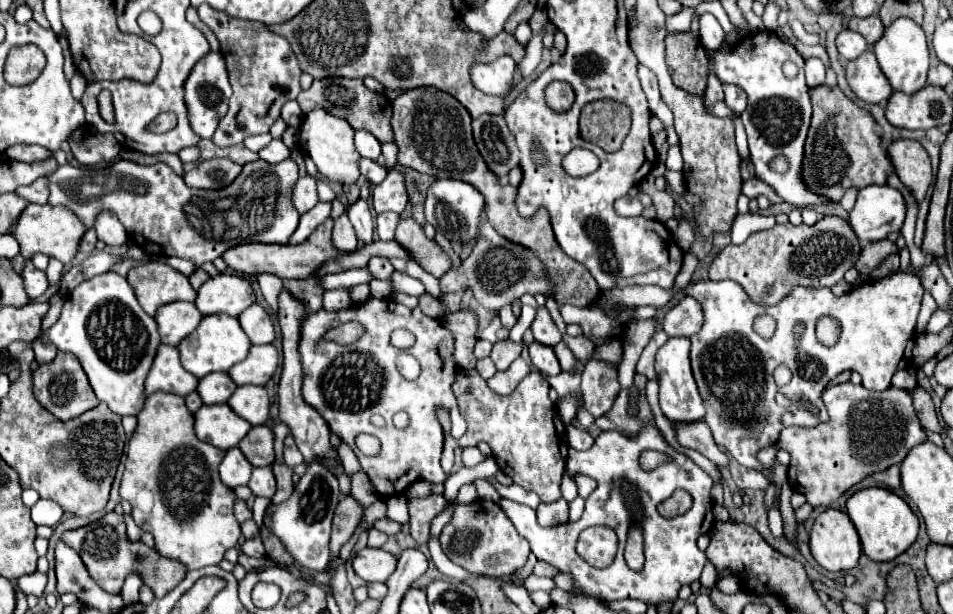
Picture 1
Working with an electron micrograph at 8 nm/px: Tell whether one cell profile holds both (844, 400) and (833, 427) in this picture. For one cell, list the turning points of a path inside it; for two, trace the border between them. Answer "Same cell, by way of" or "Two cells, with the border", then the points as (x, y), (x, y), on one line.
Same cell, by way of (841, 414)

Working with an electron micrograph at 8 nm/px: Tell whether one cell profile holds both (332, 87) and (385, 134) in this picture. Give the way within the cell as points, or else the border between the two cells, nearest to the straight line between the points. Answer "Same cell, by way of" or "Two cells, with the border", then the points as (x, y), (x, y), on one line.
Same cell, by way of (358, 113)

